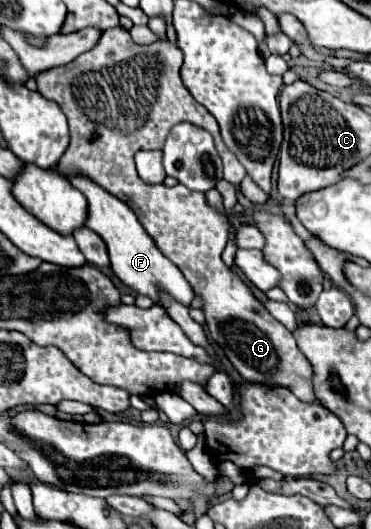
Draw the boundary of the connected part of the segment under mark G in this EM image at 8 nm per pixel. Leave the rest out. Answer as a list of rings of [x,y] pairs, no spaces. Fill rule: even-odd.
[[[116,26],[110,28],[102,34],[100,42],[96,44],[96,48],[92,48],[90,52],[84,52],[82,56],[78,56],[74,62],[60,66],[60,68],[52,68],[46,72],[40,72],[36,76],[38,82],[38,92],[46,98],[46,100],[54,100],[62,112],[68,118],[68,126],[70,126],[70,146],[64,152],[60,164],[58,164],[58,172],[62,176],[70,176],[72,172],[82,172],[84,176],[88,176],[90,180],[94,180],[96,184],[100,184],[104,190],[108,190],[110,194],[114,194],[116,198],[120,198],[122,202],[126,202],[138,216],[140,224],[144,226],[144,230],[148,232],[148,236],[156,242],[156,246],[160,248],[160,252],[174,262],[180,272],[184,274],[184,278],[188,280],[188,284],[192,286],[194,294],[202,298],[202,312],[206,316],[206,326],[210,332],[210,338],[224,350],[226,358],[232,362],[232,366],[240,372],[240,376],[244,380],[250,382],[260,382],[260,384],[268,384],[272,382],[274,386],[282,386],[288,388],[294,396],[298,396],[302,402],[316,402],[314,400],[314,392],[312,392],[312,366],[308,364],[308,360],[302,356],[302,352],[296,346],[296,340],[292,336],[290,330],[286,330],[276,318],[270,316],[270,312],[252,296],[252,292],[248,290],[248,286],[230,270],[226,268],[226,264],[222,262],[222,250],[226,248],[226,222],[228,218],[214,206],[208,204],[208,200],[204,198],[202,192],[192,192],[182,184],[176,184],[172,188],[168,188],[166,184],[146,184],[140,180],[136,168],[134,168],[134,156],[138,150],[146,150],[146,148],[160,148],[170,132],[172,126],[176,126],[178,122],[190,122],[194,126],[200,126],[204,130],[208,130],[214,136],[214,144],[216,150],[224,162],[224,178],[228,182],[232,182],[234,186],[240,184],[242,176],[246,174],[246,170],[242,168],[242,164],[238,162],[238,158],[224,146],[222,136],[220,136],[220,128],[216,118],[202,106],[198,104],[192,94],[188,92],[188,88],[182,84],[180,80],[180,66],[182,66],[182,50],[170,42],[170,40],[158,40],[154,44],[148,46],[140,46],[134,44],[128,30]],[[136,62],[142,70],[142,82],[146,88],[144,90],[144,116],[140,116],[140,128],[132,130],[132,132],[122,132],[118,128],[106,128],[98,122],[92,122],[86,118],[84,110],[78,106],[74,92],[72,92],[72,82],[74,82],[74,74],[76,74],[76,64],[130,64]]]

